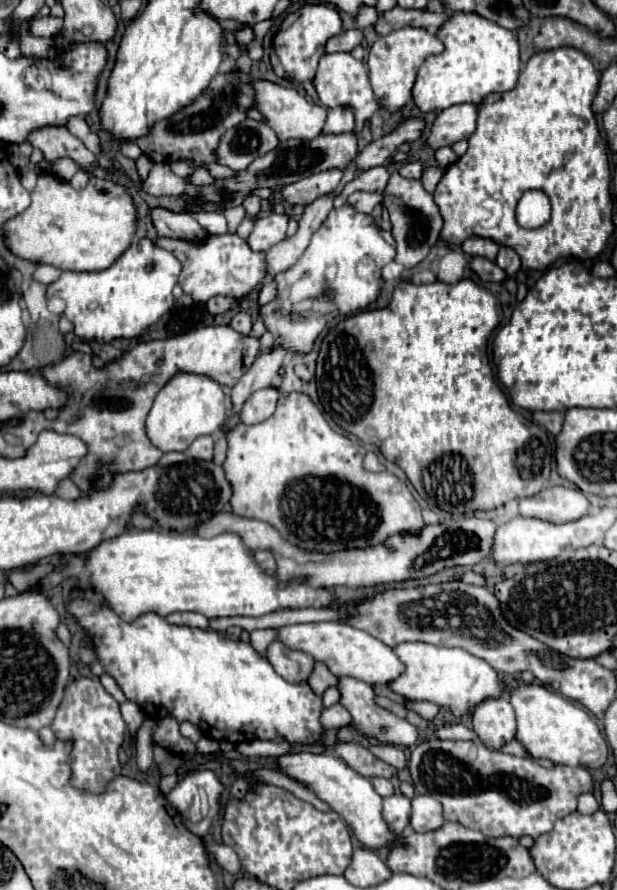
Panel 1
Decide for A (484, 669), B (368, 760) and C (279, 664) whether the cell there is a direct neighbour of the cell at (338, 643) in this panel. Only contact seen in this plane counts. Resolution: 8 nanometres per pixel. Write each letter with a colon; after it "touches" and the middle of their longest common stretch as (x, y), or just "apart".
A: touches (402, 662)
B: apart
C: touches (296, 649)

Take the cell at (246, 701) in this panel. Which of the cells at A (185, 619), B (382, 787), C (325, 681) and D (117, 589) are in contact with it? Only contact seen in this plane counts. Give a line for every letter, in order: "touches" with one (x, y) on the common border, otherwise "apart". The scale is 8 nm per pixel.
A: touches (184, 625)
B: apart
C: touches (312, 689)
D: touches (117, 614)

